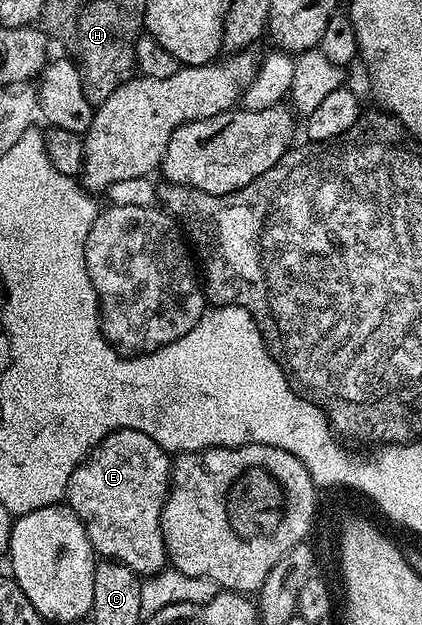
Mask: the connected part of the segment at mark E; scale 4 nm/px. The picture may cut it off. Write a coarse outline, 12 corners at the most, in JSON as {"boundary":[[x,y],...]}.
{"boundary":[[119,428],[70,474],[97,557],[141,578],[169,558],[170,453]]}

